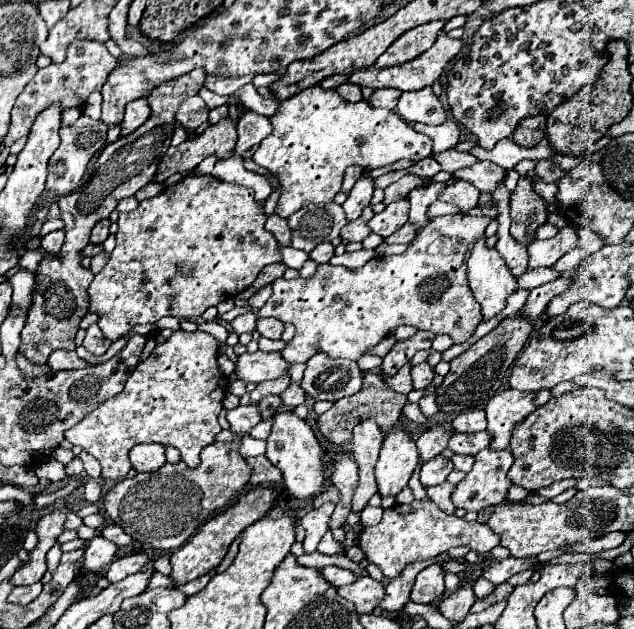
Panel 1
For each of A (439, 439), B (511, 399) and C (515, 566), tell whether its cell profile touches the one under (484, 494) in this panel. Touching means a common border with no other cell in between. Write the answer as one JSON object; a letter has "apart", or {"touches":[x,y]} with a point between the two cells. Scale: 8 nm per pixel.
{"A":"apart","B":{"touches":[497,449]},"C":"apart"}

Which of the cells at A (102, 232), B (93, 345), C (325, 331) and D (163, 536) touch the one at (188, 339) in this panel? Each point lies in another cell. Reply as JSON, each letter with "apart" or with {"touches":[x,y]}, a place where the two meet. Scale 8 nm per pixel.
{"A":"apart","B":"apart","C":"apart","D":{"touches":[199,457]}}

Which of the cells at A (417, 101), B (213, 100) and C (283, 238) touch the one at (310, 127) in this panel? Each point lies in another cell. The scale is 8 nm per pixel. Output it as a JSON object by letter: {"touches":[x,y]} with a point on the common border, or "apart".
{"A":{"touches":[402,117]},"B":"apart","C":{"touches":[280,216]}}

